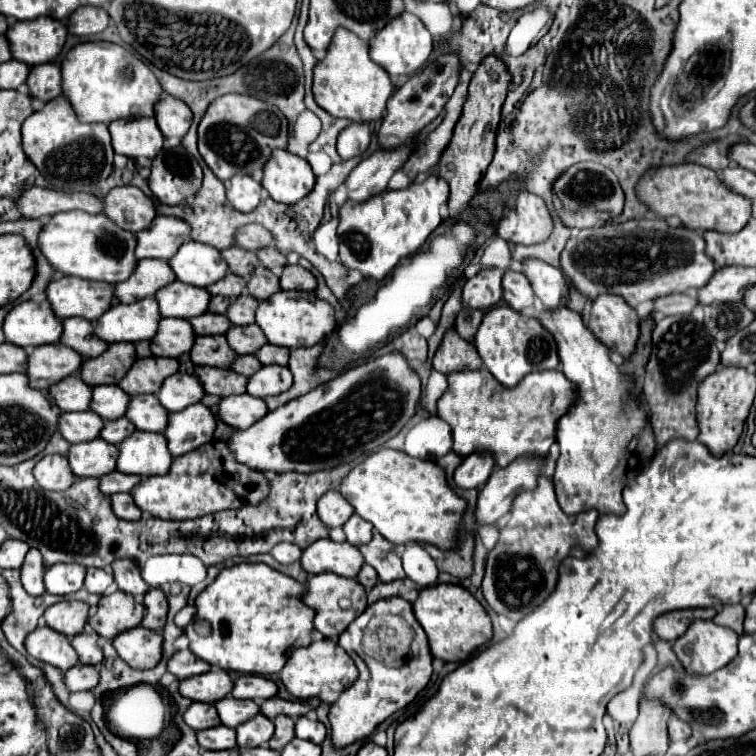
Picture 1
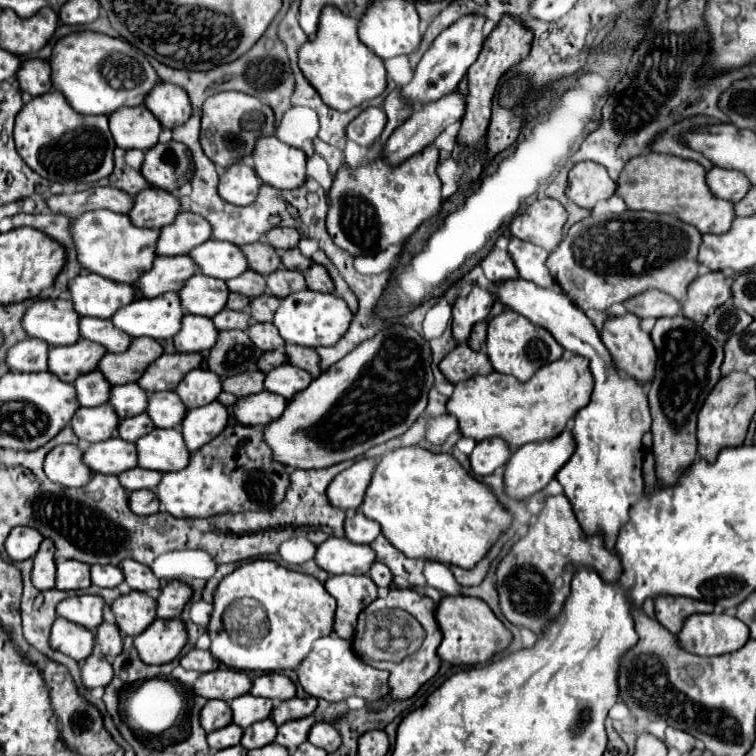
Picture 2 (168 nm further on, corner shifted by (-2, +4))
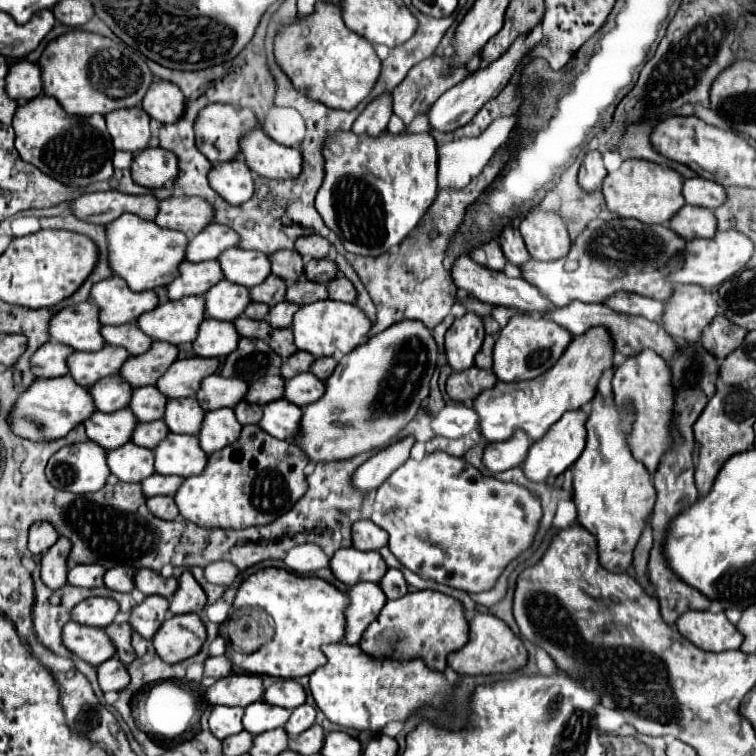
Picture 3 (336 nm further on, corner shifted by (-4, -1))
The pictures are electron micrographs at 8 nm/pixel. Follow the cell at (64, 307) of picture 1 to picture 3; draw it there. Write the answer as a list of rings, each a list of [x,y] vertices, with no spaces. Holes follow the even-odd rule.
[[[109,277],[93,285],[91,301],[99,307],[101,325],[125,325],[157,307],[155,291],[131,291],[121,277]]]

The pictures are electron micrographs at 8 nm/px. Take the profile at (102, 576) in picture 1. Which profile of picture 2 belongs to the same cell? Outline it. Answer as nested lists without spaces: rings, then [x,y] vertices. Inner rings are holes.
[[[91,566],[91,582],[101,588],[115,588],[123,582],[123,572],[117,566]]]

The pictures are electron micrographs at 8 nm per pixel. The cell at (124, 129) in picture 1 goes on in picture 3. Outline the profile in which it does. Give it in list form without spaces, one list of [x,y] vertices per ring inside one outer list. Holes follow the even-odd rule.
[[[143,107],[117,109],[113,113],[107,113],[105,121],[115,149],[139,153],[147,147],[151,139],[151,127],[149,127],[151,119],[143,111]]]

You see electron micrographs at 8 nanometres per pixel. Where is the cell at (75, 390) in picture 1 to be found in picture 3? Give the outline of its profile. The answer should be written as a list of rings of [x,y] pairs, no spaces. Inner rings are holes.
[[[121,375],[105,377],[105,379],[97,381],[89,391],[95,399],[97,409],[105,411],[105,413],[125,409],[133,397],[133,387]]]

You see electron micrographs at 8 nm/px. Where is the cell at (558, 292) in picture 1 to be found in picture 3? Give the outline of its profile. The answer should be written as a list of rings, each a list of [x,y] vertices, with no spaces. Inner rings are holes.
[[[505,227],[499,233],[499,245],[501,245],[507,261],[513,263],[515,267],[521,267],[521,265],[525,265],[529,261],[529,253],[525,249],[523,237],[521,237],[517,227]]]

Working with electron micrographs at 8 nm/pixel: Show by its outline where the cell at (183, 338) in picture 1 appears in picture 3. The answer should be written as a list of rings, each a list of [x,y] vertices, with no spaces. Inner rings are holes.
[[[205,319],[201,323],[199,335],[193,341],[193,349],[199,357],[227,357],[237,349],[241,335],[237,333],[235,325],[229,321],[215,321]]]

